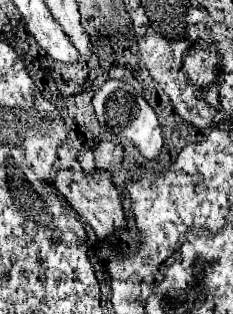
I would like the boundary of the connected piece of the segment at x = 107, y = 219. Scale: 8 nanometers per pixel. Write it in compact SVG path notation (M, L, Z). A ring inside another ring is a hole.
M62 168L56 172L54 186L60 190L60 194L70 202L70 206L94 228L96 236L104 240L112 230L126 226L126 218L122 212L122 200L120 194L112 182L110 172L96 170L96 172L82 172L82 170L72 170L72 168Z

